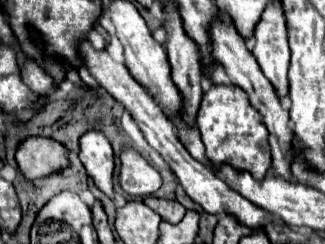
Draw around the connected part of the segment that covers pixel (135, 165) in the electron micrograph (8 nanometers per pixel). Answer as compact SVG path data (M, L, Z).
M122 148L118 180L130 196L150 196L162 186L158 170L134 148Z

